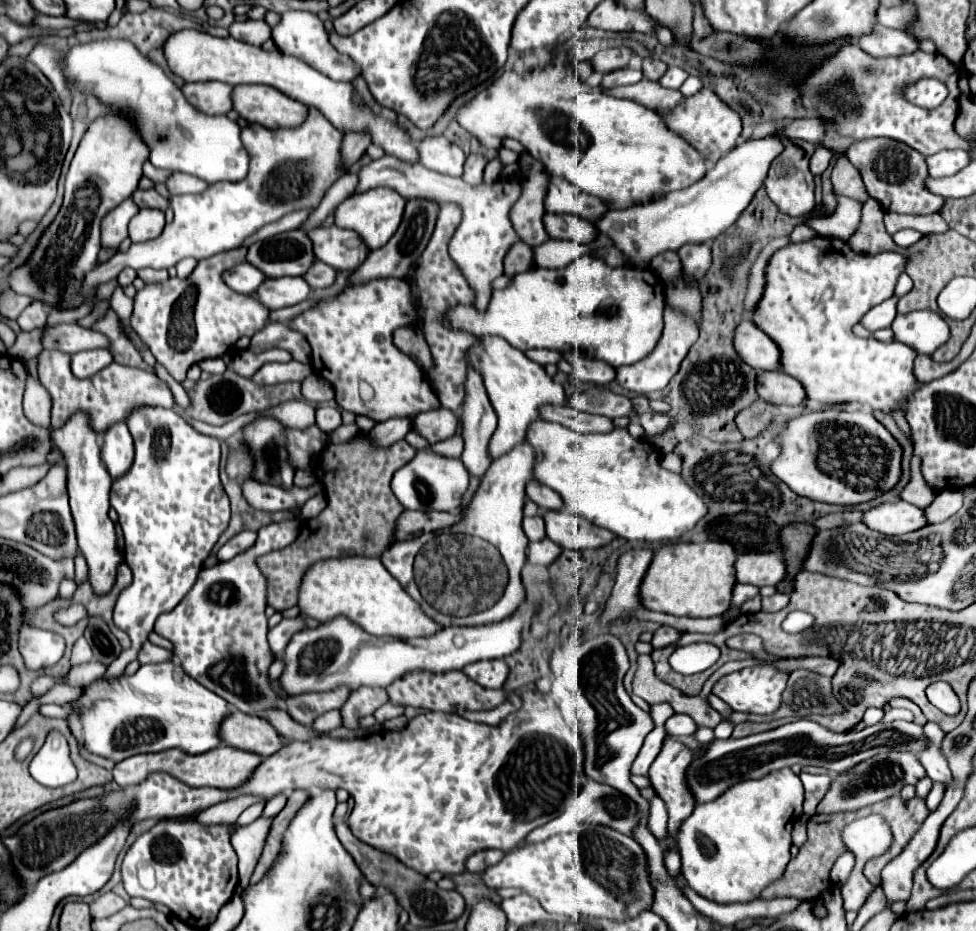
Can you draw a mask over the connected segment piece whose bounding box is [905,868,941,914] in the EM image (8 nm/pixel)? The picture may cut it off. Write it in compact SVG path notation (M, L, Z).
M921 868L915 872L915 884L913 884L913 894L911 898L907 900L907 906L905 906L905 914L911 914L911 912L919 912L919 910L925 910L925 902L929 902L931 898L937 898L941 896L941 890L933 888L933 884L927 880L927 874L925 874L927 868Z

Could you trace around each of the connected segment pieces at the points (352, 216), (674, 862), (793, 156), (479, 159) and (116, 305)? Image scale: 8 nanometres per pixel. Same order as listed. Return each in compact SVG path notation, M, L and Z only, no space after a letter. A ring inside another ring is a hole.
M373 188L369 192L363 192L361 196L349 196L345 198L337 208L335 208L335 216L337 216L337 226L339 228L349 228L355 230L357 234L365 236L365 244L369 244L371 250L381 248L383 244L387 244L387 240L397 232L401 218L403 218L403 210L405 210L405 198L399 196L399 192L395 192L393 188Z
M665 852L665 868L673 880L681 874L681 856L679 852Z
M785 138L785 152L773 160L773 166L769 168L769 176L765 180L767 196L777 204L777 208L789 216L809 216L815 208L815 196L813 196L813 174L809 172L809 158L813 154L815 146L805 140L793 140Z
M469 154L465 162L465 182L469 184L481 184L483 182L483 170L487 166L487 156L485 154Z
M117 286L111 296L111 308L121 316L121 320L129 320L131 310L133 310L133 300L123 292L121 286Z

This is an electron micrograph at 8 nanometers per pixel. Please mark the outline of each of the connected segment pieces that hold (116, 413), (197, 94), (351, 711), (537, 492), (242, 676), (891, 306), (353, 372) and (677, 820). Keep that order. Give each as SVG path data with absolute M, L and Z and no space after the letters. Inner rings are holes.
M43 350L37 356L37 374L39 374L39 382L45 386L45 390L51 394L53 400L53 410L51 410L53 428L61 428L61 424L73 412L77 412L77 408L89 408L89 412L93 412L93 428L97 428L97 432L103 432L103 428L109 428L109 424L115 424L117 420L125 420L133 404L157 404L163 408L175 406L171 388L155 372L123 366L117 362L111 362L107 368L99 370L91 378L79 380L71 374L69 354Z
M199 82L181 88L189 102L209 114L227 114L233 110L233 86L225 82Z
M361 686L361 688L353 690L351 696L347 698L347 702L341 708L341 712L343 712L343 726L357 728L357 724L353 724L353 720L357 720L359 716L373 714L385 702L389 702L389 696L387 696L385 688Z
M531 480L531 482L529 482L529 488L527 488L525 492L527 492L527 498L533 500L543 512L563 508L561 496L557 496L555 490L551 490L549 486L543 486L543 484L537 482L537 480Z
M297 520L263 526L257 532L255 546L237 554L233 560L203 568L189 596L173 612L165 612L157 620L155 632L173 642L173 654L183 670L245 714L273 710L281 704L281 696L269 680L269 666L275 654L267 642L267 578L257 566L257 558L295 542L299 526Z
M891 296L889 300L873 306L863 318L861 318L861 324L869 330L869 332L875 332L875 330L881 330L881 328L887 328L891 326L895 314L897 314L897 296Z
M385 278L385 280L371 280L369 284L361 284L361 286L349 286L343 294L339 294L339 296L335 296L335 298L331 298L331 300L323 300L323 302L321 302L319 306L315 306L313 310L303 312L303 314L297 316L291 324L293 324L293 328L297 328L299 332L303 332L305 338L309 340L311 350L313 350L313 370L315 370L319 376L323 376L327 382L331 382L331 386L335 388L335 400L337 400L337 404L339 404L343 410L349 410L349 412L353 412L353 414L357 414L357 416L367 416L367 418L371 418L371 420L375 420L375 422L381 422L381 420L387 420L389 416L405 416L405 412L417 412L417 414L419 414L419 412L435 410L435 408L441 406L439 398L437 398L435 391L432 389L422 370L409 356L401 354L401 352L395 348L395 344L393 344L393 332L395 332L397 328L405 328L405 326L411 326L411 324L415 324L415 322L417 322L417 306L415 306L415 302L413 302L413 294L411 294L409 282L397 280L397 278Z
M667 736L667 738L665 738L665 744L663 744L663 748L661 748L661 752L659 752L659 756L655 758L655 762L653 762L651 768L649 768L651 786L655 788L657 796L663 798L663 802L667 804L667 810L669 810L667 838L659 840L659 844L663 846L663 850L677 850L677 838L675 838L675 836L677 836L677 832L679 832L683 820L687 820L687 818L693 814L693 810L695 810L695 796L693 796L693 792L691 792L691 788L689 788L689 784L687 784L687 778L685 778L685 772L687 772L691 760L693 760L691 754L693 754L693 752L691 752L687 746L683 746L681 742L673 740L671 736Z

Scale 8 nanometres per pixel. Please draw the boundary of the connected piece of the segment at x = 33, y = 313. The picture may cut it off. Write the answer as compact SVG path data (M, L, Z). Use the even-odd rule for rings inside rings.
M31 302L17 318L17 324L25 332L41 328L45 322L47 322L47 308L41 302Z

